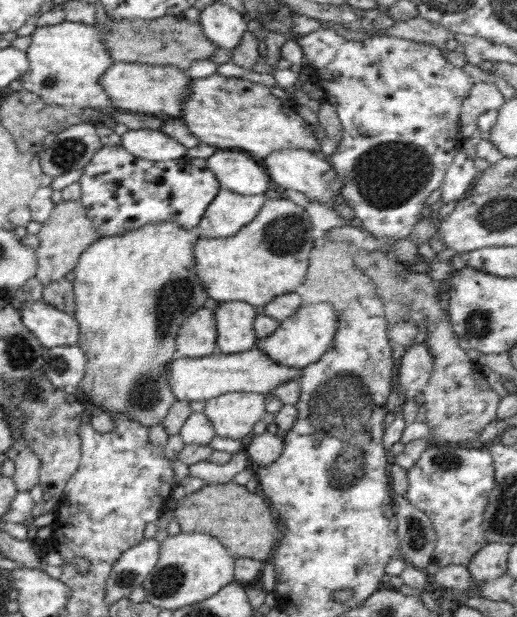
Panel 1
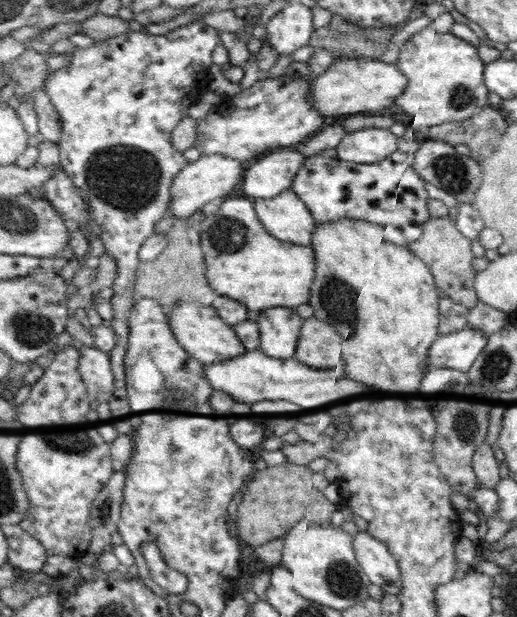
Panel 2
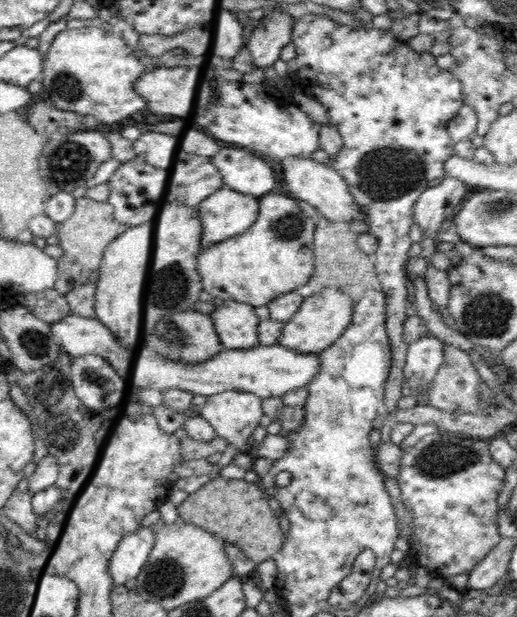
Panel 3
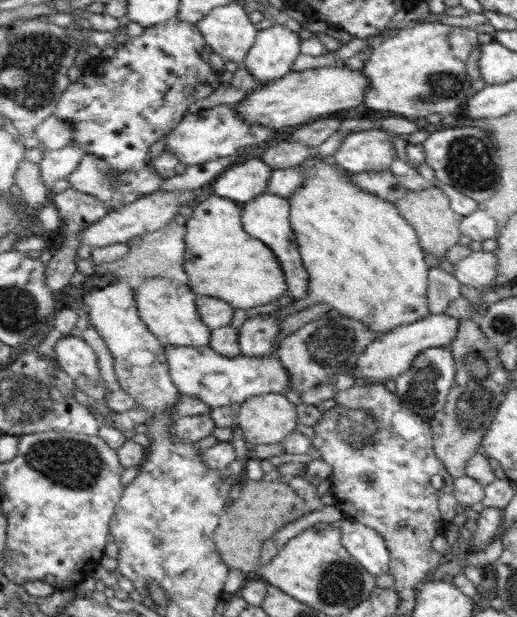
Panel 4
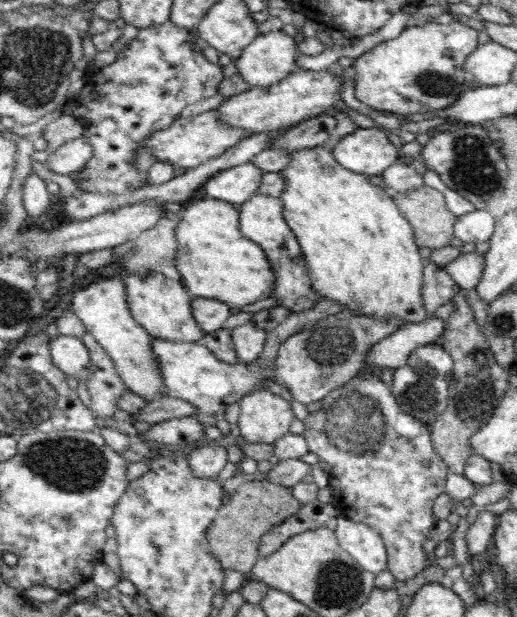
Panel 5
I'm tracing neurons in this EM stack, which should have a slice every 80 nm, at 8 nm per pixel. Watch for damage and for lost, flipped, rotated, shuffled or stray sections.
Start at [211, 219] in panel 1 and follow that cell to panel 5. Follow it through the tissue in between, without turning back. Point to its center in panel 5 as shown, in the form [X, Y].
[260, 220]

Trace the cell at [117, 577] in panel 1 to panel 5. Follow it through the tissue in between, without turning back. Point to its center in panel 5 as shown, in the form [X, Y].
[365, 547]

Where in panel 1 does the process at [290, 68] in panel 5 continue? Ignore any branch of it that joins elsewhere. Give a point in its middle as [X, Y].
[224, 26]

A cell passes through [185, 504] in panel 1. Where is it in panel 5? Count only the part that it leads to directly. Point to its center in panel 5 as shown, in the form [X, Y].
[233, 539]

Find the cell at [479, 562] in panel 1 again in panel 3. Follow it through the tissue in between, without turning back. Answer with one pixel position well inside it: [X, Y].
[489, 572]

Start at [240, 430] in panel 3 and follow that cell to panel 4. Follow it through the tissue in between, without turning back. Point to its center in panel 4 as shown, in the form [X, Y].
[264, 420]

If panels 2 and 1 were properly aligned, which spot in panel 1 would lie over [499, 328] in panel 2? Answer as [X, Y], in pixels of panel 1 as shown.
[16, 307]

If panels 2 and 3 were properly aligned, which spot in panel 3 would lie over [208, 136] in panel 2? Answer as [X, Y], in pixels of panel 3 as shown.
[300, 132]

